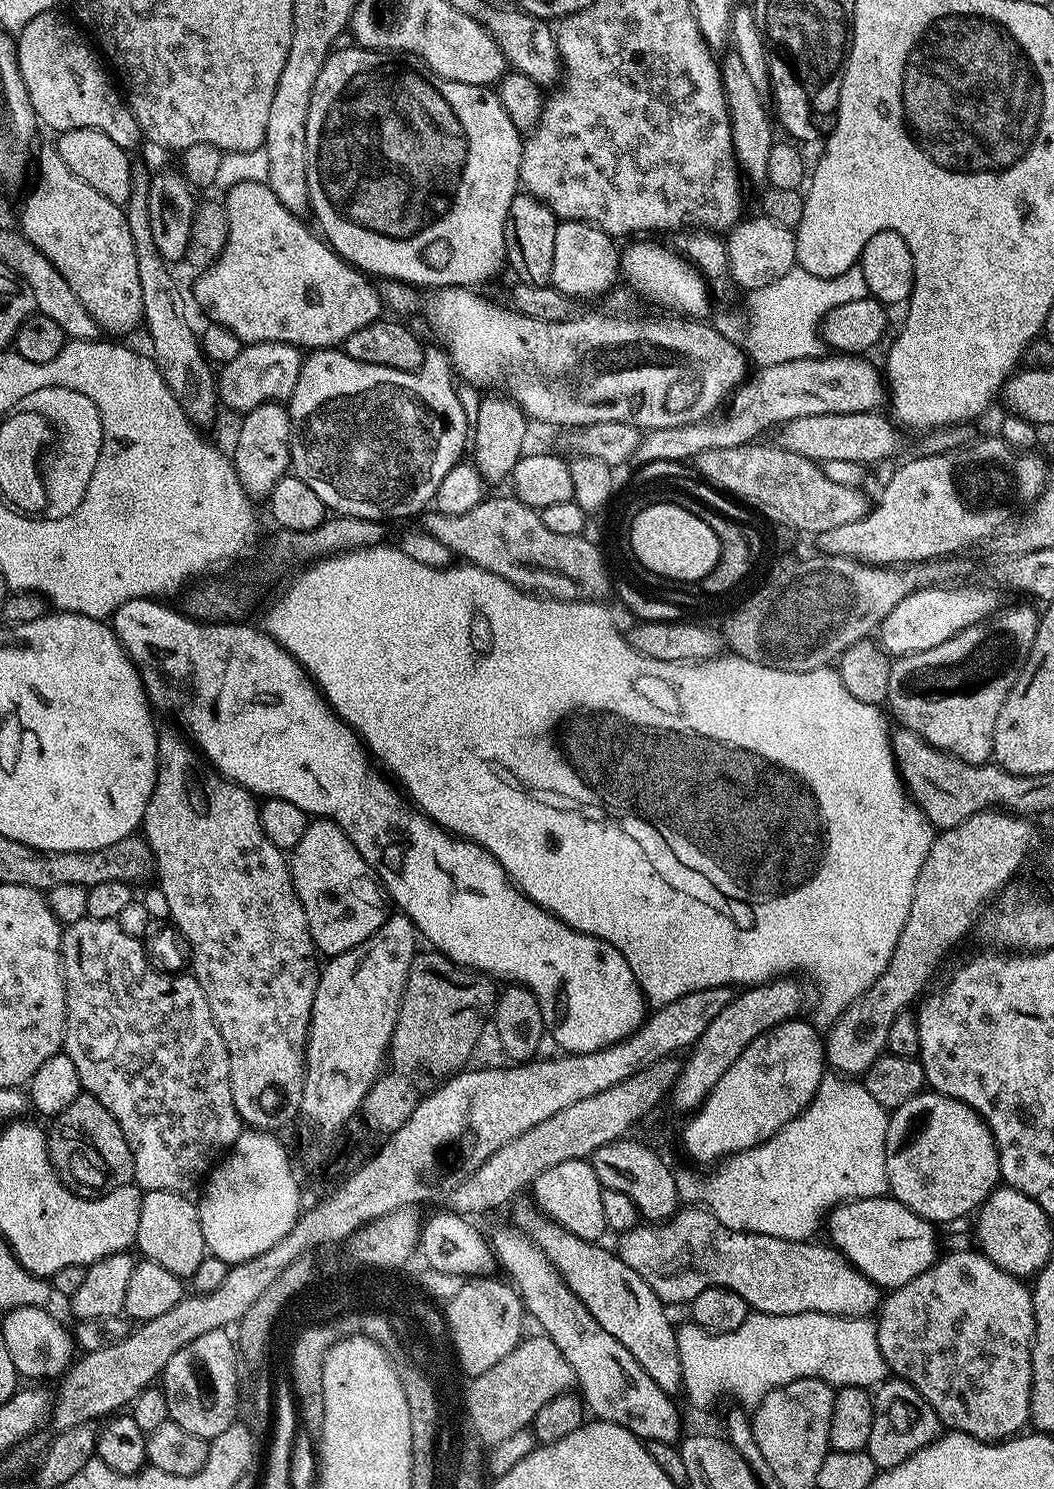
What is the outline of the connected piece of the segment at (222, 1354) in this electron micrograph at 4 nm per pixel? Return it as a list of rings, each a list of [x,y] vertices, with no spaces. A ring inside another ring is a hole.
[[[221,1330],[194,1338],[166,1362],[162,1373],[168,1419],[205,1442],[211,1442],[237,1419],[238,1349],[227,1334]]]

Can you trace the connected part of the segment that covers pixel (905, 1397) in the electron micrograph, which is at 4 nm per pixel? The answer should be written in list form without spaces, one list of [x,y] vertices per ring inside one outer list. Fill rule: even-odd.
[[[885,1379],[875,1389],[872,1409],[874,1430],[871,1431],[866,1451],[870,1458],[874,1458],[877,1469],[887,1470],[906,1462],[916,1452],[931,1447],[942,1435],[940,1419],[938,1414],[934,1414],[930,1402],[926,1402],[926,1398],[922,1398],[914,1386],[902,1379]]]

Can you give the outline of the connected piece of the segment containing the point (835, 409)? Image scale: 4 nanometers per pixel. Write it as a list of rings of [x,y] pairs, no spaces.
[[[844,354],[836,356],[830,360],[780,360],[769,368],[762,369],[757,376],[752,376],[749,380],[747,377],[731,393],[730,403],[726,408],[728,428],[724,428],[724,432],[731,438],[724,440],[725,446],[739,447],[737,437],[740,426],[756,436],[767,428],[775,429],[794,418],[854,414],[879,409],[879,404],[886,400],[886,384],[881,373],[879,376],[875,366],[867,364],[864,358],[851,358]]]

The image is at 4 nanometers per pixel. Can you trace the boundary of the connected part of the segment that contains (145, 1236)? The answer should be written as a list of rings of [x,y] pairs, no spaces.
[[[145,1191],[140,1201],[138,1234],[135,1247],[140,1248],[140,1256],[152,1260],[162,1270],[181,1278],[190,1278],[203,1262],[206,1249],[200,1225],[200,1210],[195,1203],[188,1201],[187,1195],[179,1192]]]

